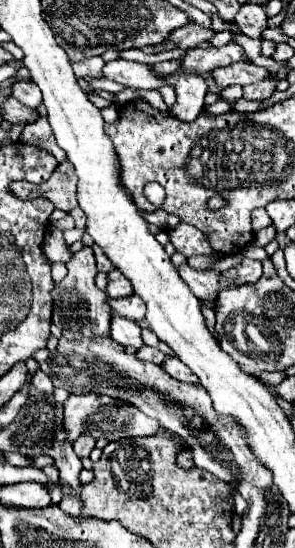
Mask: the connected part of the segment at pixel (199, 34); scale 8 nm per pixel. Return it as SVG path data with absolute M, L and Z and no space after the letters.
M189 22L187 26L173 30L173 34L169 34L167 40L173 42L177 46L177 50L185 50L187 52L191 48L197 48L203 42L209 42L213 36L215 36L215 30L197 28L193 22Z

